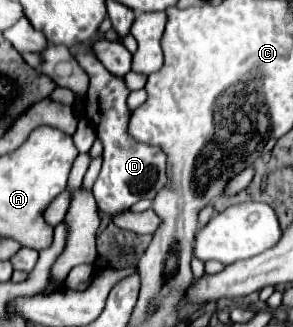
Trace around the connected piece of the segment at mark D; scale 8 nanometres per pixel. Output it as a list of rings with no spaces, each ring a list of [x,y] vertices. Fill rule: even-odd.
[[[85,44],[69,48],[79,66],[89,74],[89,92],[87,92],[87,116],[95,124],[97,136],[103,142],[103,168],[93,184],[93,196],[97,200],[99,210],[107,212],[109,216],[121,210],[131,208],[141,198],[153,200],[155,194],[167,184],[165,176],[165,154],[159,146],[147,146],[143,142],[135,142],[127,134],[131,110],[127,108],[127,96],[129,90],[123,82],[123,78],[117,78],[109,74],[97,58],[89,52]]]

